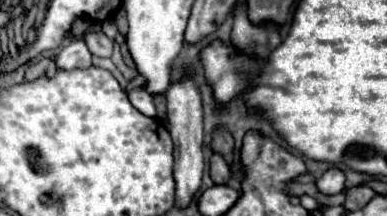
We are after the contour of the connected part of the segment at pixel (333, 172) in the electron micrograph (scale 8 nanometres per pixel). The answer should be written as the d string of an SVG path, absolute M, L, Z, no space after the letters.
M329 168L319 180L317 180L317 188L323 194L337 194L345 188L345 172L339 168Z

